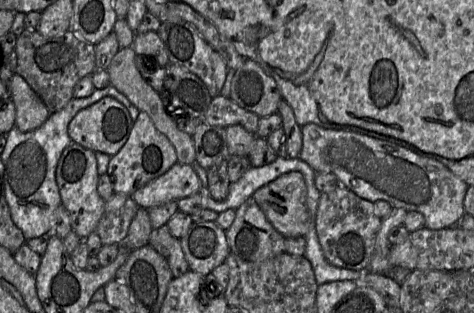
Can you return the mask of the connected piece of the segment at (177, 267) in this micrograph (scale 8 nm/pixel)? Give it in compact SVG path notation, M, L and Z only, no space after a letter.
M167 225L152 229L149 245L166 259L174 278L189 271L180 240L171 235Z

